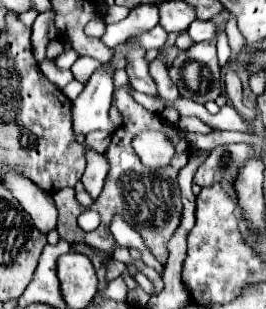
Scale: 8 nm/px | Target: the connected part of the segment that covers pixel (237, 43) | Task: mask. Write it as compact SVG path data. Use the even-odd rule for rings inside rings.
M235 17L229 19L225 31L227 31L227 37L229 37L229 47L231 47L231 59L229 59L229 61L235 63L237 57L239 57L239 53L241 53L243 47L245 47L245 37L241 35L241 31L239 31L237 25L235 25Z

